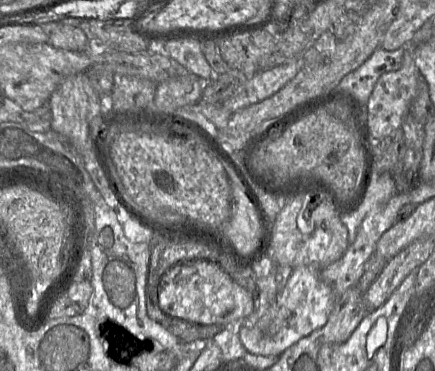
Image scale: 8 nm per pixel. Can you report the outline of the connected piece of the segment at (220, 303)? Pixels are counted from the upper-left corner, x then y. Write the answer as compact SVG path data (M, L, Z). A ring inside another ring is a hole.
M207 260L187 261L170 267L160 279L157 300L167 315L204 325L243 324L254 312L250 292L219 265Z

